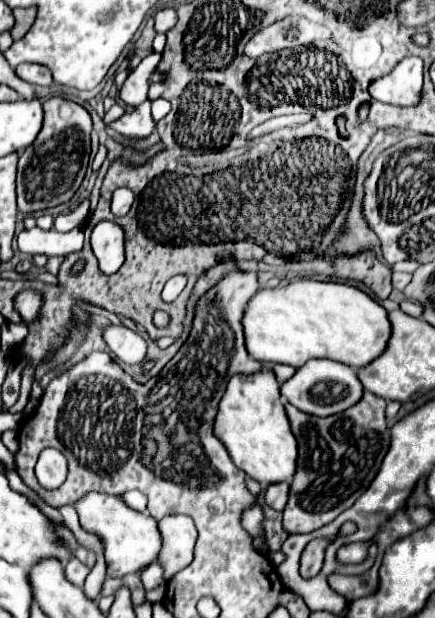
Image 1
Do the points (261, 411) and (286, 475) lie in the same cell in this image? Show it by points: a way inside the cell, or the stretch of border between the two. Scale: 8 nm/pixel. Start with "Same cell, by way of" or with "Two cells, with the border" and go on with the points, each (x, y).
Same cell, by way of (273, 443)

